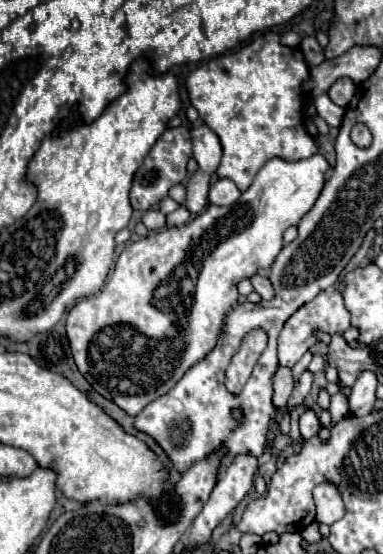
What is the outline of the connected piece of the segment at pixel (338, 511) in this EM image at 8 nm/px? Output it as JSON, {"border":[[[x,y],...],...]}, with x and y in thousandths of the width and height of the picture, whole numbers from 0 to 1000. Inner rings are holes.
{"border":[[[864,872],[828,875],[817,883],[817,901],[828,912],[833,944],[869,948],[875,940],[885,940],[901,930],[901,912],[896,912],[896,901],[890,901],[885,886],[875,883],[875,875],[864,875]]]}

